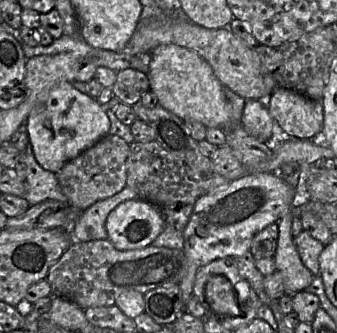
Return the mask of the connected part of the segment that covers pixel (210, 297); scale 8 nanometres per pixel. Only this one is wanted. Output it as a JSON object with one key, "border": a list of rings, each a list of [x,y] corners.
{"border":[[[216,275],[209,280],[206,297],[211,307],[220,315],[236,317],[241,314],[234,286],[223,275]]]}

